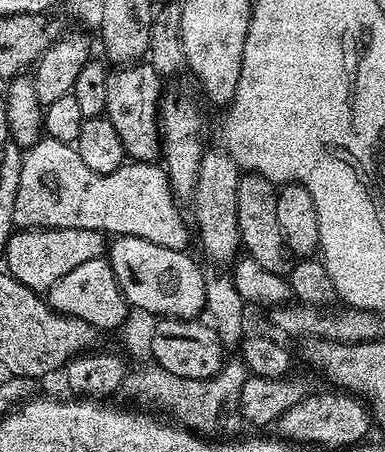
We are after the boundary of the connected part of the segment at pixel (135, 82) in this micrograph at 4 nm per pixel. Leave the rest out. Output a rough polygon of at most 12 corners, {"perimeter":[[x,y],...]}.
{"perimeter":[[116,66],[104,116],[132,162],[161,159],[162,77]]}

